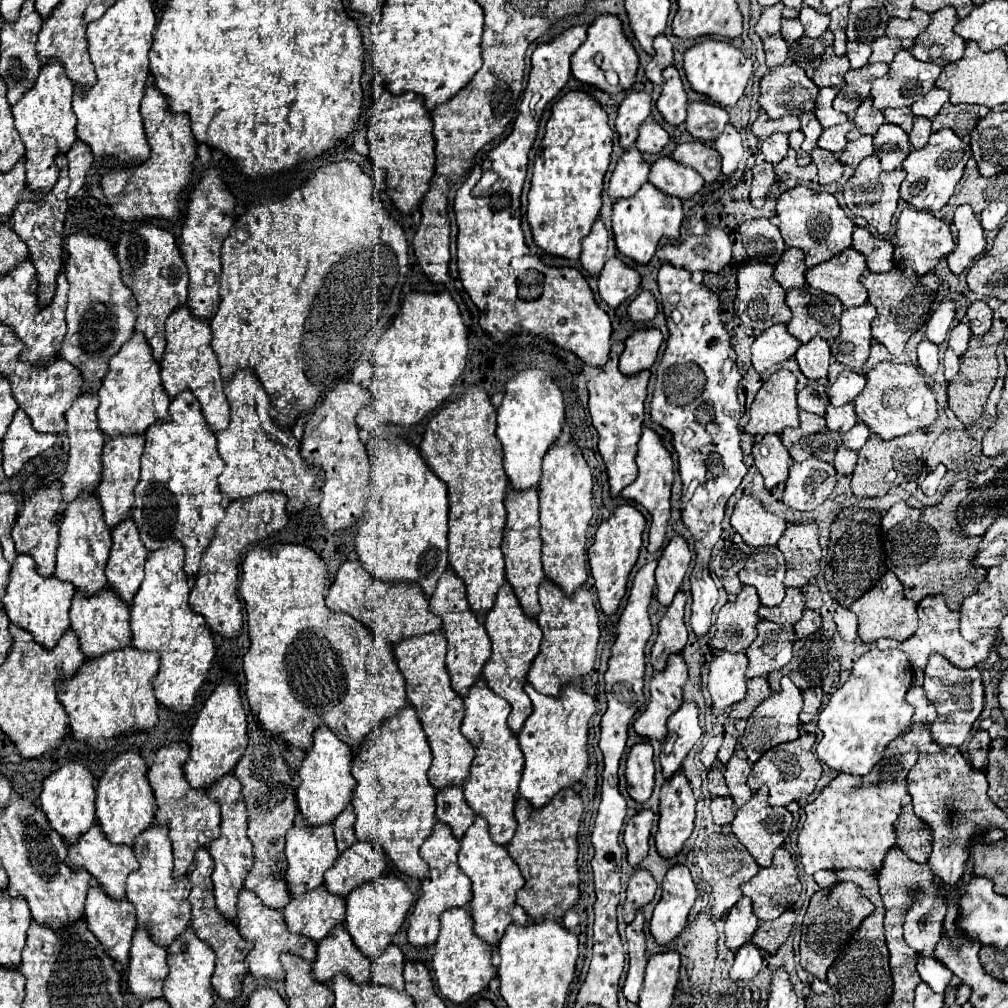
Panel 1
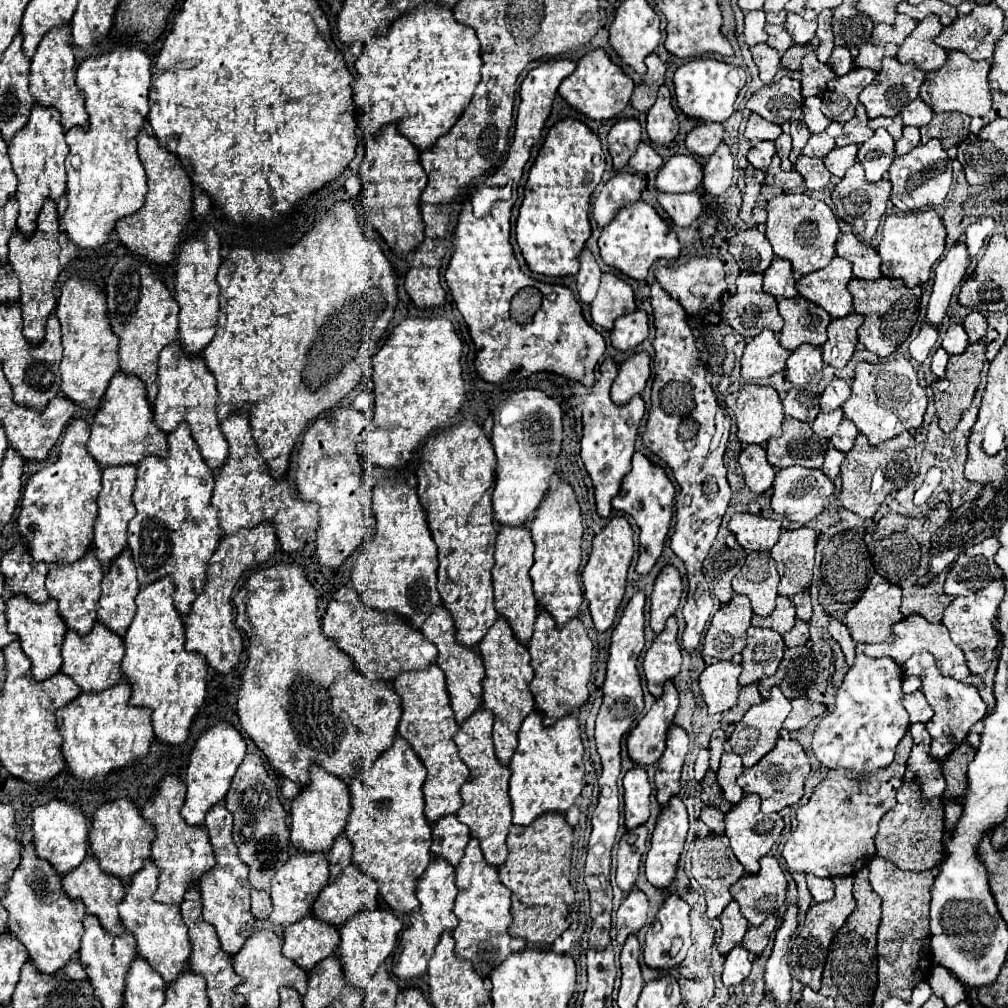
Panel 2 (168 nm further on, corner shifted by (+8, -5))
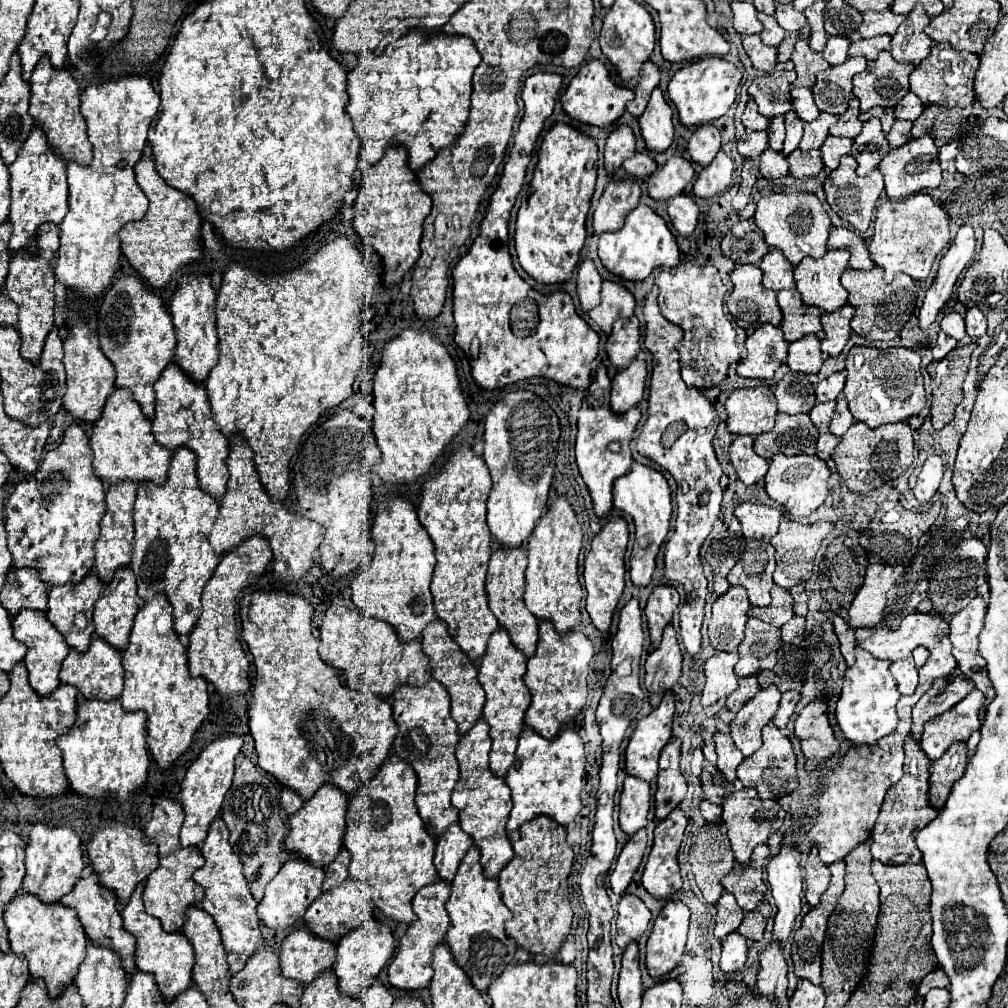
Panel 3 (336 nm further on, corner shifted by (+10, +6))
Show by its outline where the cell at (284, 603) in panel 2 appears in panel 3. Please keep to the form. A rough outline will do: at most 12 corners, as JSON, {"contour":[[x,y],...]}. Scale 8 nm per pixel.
{"contour":[[249,592],[257,764],[303,800],[367,786],[391,704],[319,658],[313,608]]}

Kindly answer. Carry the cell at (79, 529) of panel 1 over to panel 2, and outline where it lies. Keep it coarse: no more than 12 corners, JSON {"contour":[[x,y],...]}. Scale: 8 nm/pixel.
{"contour":[[89,547],[79,561],[49,565],[49,597],[69,629],[97,621],[103,567]]}

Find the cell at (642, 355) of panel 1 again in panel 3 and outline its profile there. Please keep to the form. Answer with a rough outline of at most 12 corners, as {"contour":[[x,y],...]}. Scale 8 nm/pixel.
{"contour":[[641,358],[611,382],[615,414],[639,406],[647,368]]}

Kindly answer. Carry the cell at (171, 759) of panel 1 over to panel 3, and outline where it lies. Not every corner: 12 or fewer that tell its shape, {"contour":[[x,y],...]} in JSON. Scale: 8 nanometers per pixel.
{"contour":[[161,798],[145,828],[161,866],[147,878],[147,914],[181,932],[203,890],[205,860],[181,848],[179,802]]}

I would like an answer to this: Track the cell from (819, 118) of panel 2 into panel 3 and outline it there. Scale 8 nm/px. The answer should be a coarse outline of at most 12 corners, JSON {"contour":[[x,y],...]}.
{"contour":[[791,88],[791,110],[803,122],[819,116],[809,88]]}

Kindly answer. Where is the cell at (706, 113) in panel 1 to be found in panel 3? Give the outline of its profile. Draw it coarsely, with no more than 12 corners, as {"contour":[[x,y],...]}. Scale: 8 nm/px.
{"contour":[[713,124],[695,128],[687,152],[699,166],[709,166],[721,148]]}

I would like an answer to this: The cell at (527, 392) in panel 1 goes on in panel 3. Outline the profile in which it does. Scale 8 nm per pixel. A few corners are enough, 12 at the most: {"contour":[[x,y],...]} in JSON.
{"contour":[[529,390],[487,414],[487,524],[523,546],[555,470],[559,422]]}

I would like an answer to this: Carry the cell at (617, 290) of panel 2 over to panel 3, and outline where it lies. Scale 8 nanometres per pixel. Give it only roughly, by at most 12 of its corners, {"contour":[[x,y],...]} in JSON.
{"contour":[[603,282],[601,304],[589,312],[603,334],[629,318],[635,298],[617,282]]}

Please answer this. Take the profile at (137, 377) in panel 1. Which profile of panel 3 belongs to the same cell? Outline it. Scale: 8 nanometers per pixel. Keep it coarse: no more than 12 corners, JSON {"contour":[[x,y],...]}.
{"contour":[[131,394],[109,396],[93,426],[105,486],[163,486],[173,456]]}

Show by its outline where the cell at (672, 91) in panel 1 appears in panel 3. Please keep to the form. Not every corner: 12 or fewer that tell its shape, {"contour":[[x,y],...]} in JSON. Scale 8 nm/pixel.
{"contour":[[659,88],[639,118],[645,148],[665,152],[673,142],[673,110]]}

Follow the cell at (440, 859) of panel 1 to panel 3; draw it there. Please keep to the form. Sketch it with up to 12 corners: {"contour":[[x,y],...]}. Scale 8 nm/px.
{"contour":[[451,884],[417,892],[417,920],[389,964],[397,990],[427,988],[431,954],[445,942]]}

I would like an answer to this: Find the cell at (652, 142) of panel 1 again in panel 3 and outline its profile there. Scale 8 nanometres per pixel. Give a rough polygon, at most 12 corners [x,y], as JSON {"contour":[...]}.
{"contour":[[647,152],[625,160],[623,168],[635,178],[651,176],[657,164]]}

